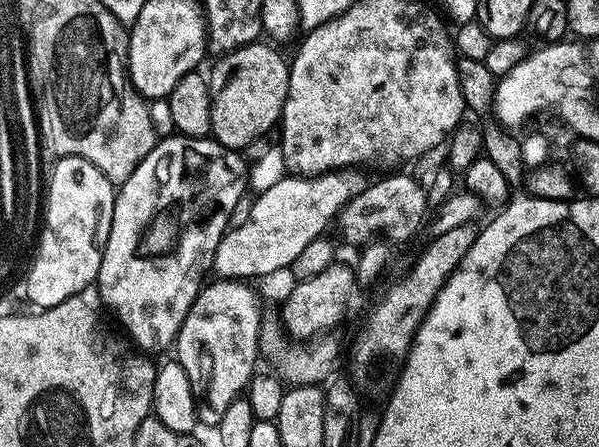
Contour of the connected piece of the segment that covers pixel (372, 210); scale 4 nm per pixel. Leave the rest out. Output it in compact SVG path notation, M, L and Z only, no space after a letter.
M391 174L388 178L372 181L353 200L349 200L339 211L337 226L343 229L347 242L368 243L378 230L395 242L407 242L419 230L423 217L427 214L429 203L427 190L415 178L407 174Z

